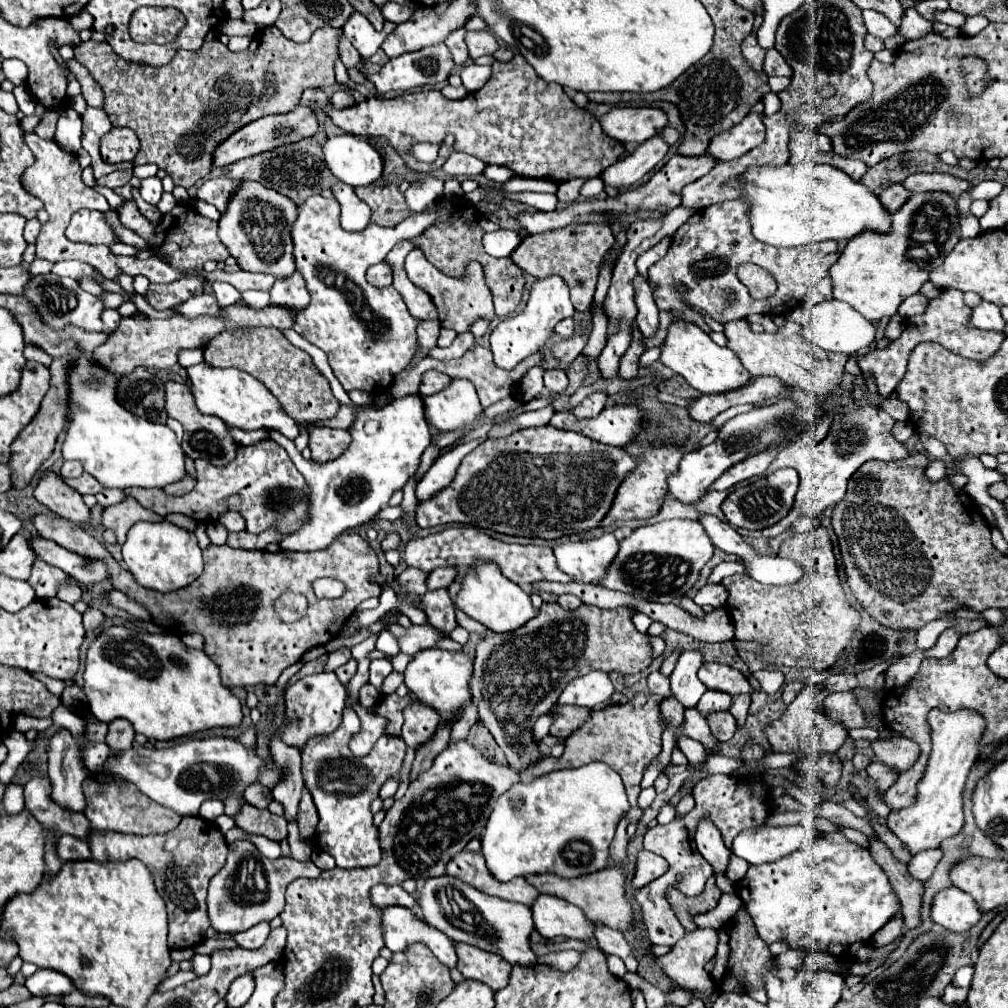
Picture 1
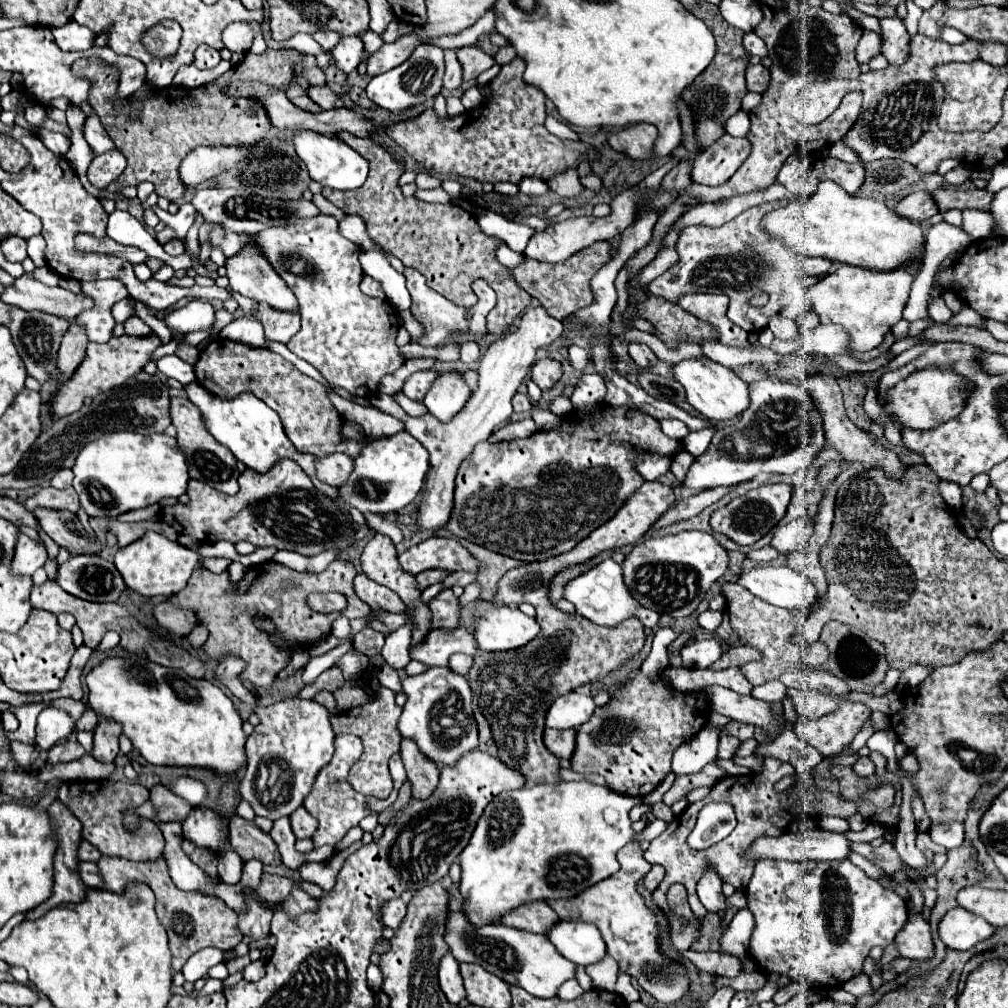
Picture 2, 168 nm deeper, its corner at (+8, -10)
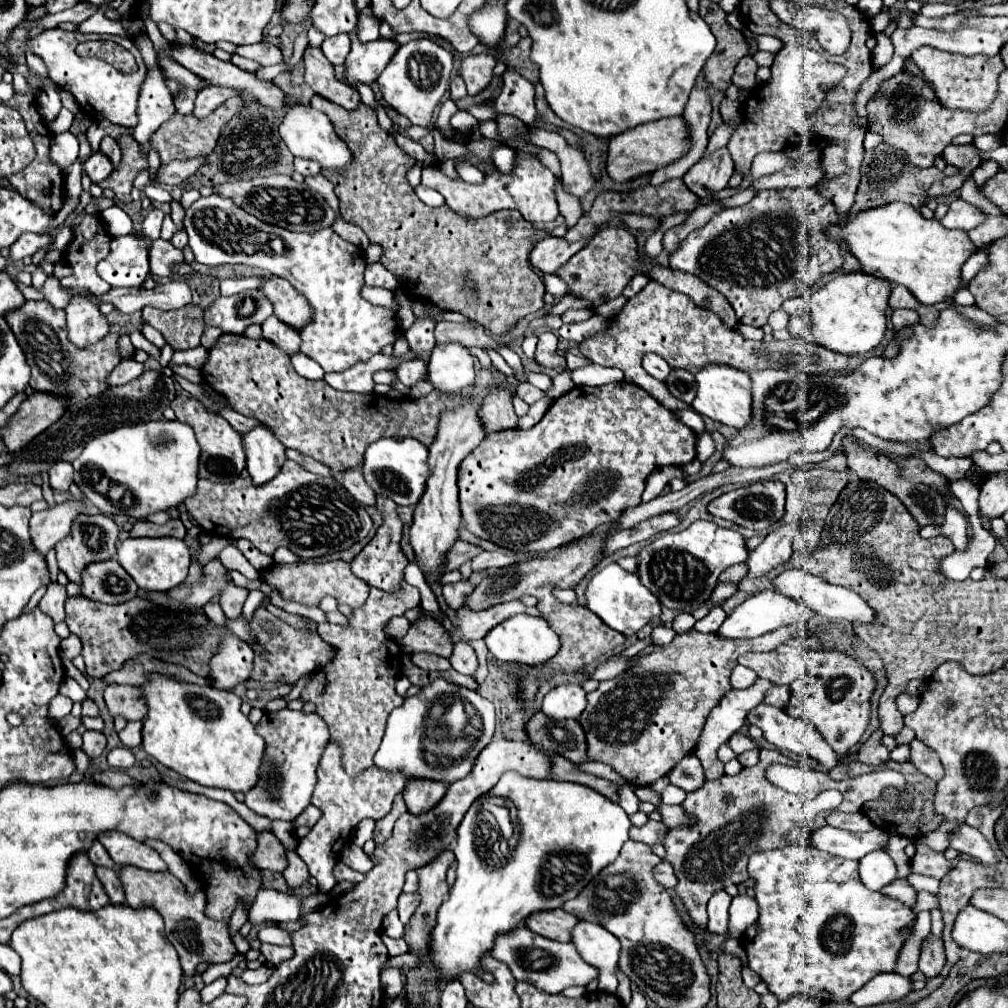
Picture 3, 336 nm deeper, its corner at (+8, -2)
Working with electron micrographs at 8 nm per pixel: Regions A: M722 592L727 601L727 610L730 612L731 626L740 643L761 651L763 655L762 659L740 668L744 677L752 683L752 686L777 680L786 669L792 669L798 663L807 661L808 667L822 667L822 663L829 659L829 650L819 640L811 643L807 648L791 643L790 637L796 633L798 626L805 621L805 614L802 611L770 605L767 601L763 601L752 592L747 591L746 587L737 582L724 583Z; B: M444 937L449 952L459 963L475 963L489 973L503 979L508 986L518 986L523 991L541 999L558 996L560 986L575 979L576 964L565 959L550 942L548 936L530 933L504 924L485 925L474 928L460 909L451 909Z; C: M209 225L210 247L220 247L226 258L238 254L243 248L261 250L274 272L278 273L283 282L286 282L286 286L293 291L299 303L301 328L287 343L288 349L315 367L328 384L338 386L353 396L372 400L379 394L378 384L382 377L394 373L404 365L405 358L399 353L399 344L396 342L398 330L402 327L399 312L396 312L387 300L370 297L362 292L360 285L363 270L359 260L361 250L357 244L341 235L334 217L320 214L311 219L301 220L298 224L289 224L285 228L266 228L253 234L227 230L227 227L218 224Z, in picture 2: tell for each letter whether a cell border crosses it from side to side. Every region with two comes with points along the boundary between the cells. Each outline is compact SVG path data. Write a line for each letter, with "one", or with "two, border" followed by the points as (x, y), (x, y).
A: one
B: one
C: one

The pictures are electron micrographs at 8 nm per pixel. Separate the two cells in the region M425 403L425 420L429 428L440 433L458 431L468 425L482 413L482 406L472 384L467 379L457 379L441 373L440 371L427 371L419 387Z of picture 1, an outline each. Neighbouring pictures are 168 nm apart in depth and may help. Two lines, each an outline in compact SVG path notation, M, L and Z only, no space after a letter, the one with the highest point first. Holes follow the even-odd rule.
M427 371L419 387L419 393L421 393L423 397L435 395L439 393L441 389L446 389L447 384L452 381L452 378L453 377L446 375L446 373L441 373L440 371Z
M452 378L446 389L423 400L427 425L440 433L472 425L483 410L474 384L467 379Z

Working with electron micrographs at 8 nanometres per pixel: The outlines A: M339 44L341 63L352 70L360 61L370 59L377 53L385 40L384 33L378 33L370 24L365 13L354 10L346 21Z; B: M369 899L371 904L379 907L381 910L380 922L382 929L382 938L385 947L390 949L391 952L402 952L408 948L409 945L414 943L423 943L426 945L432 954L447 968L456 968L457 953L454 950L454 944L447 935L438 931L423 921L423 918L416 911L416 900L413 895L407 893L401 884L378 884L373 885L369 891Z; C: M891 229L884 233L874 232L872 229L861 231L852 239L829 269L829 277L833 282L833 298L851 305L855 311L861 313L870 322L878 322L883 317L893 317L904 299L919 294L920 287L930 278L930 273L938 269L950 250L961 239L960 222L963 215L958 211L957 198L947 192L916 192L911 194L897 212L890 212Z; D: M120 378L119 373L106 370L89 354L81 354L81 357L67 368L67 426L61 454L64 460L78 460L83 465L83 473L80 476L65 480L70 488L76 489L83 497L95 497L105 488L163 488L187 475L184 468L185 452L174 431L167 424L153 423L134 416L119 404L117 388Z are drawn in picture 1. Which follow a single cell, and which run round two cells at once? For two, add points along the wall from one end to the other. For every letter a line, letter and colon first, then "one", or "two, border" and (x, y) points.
A: two, border (343, 36), (348, 39), (362, 58)
B: two, border (380, 909), (389, 904), (400, 904), (410, 909), (415, 909)
C: one
D: two, border (83, 472), (88, 472), (105, 487)

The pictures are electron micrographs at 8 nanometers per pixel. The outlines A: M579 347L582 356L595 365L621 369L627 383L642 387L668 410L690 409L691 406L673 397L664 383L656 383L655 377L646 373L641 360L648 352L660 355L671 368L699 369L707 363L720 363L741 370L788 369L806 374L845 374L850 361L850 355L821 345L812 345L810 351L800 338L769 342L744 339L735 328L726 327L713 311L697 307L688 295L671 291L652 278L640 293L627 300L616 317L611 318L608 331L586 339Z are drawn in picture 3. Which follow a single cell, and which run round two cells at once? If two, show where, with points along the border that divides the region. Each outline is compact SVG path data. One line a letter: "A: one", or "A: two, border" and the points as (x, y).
A: one

